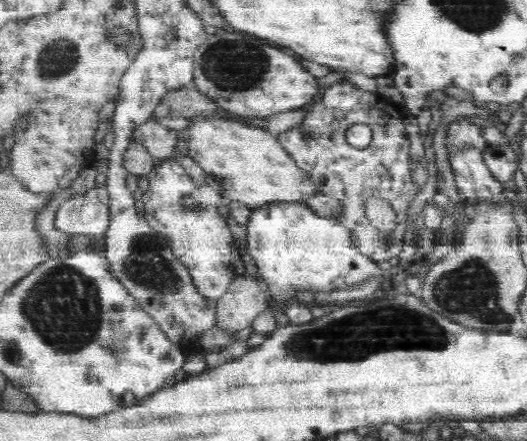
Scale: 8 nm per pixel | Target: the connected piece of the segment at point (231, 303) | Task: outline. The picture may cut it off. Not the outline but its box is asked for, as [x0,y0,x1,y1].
[217,275,268,330]

